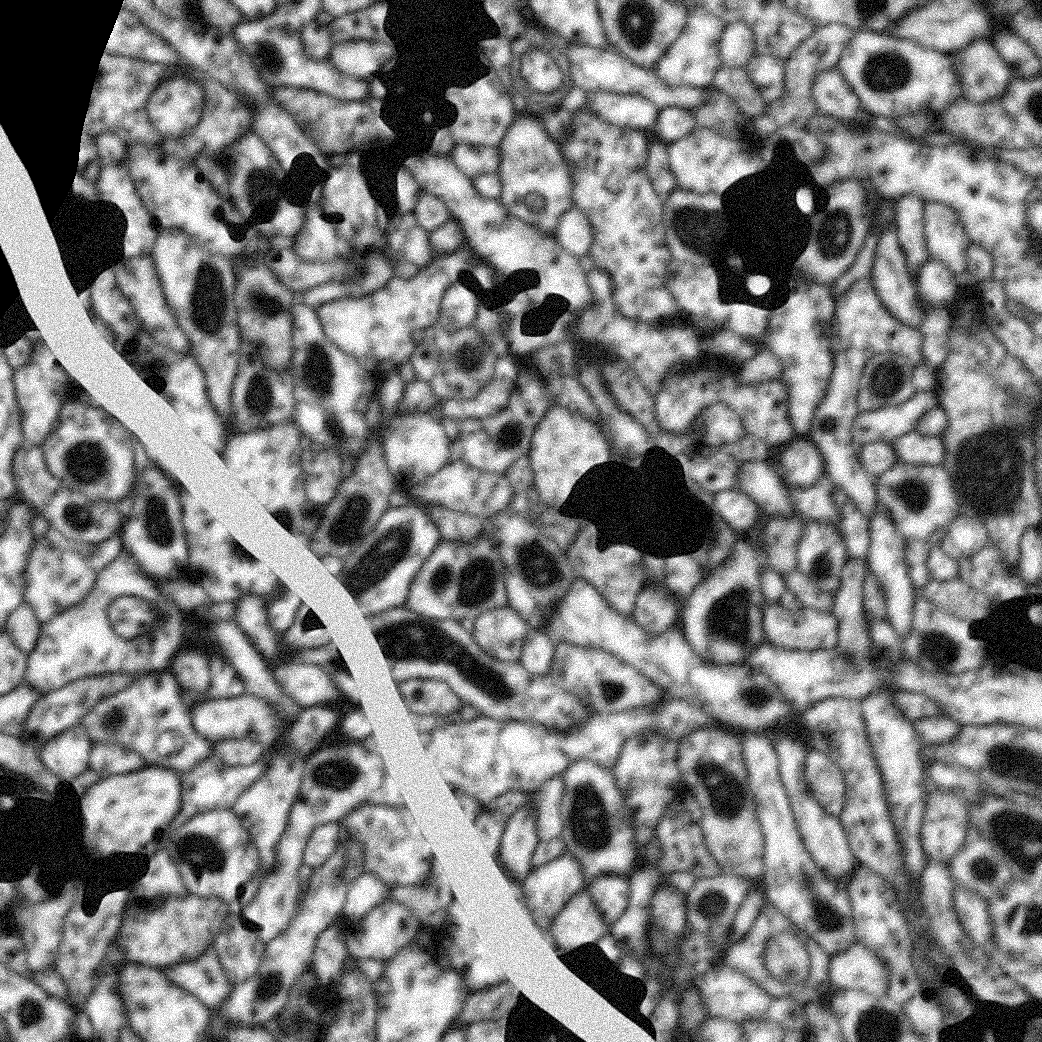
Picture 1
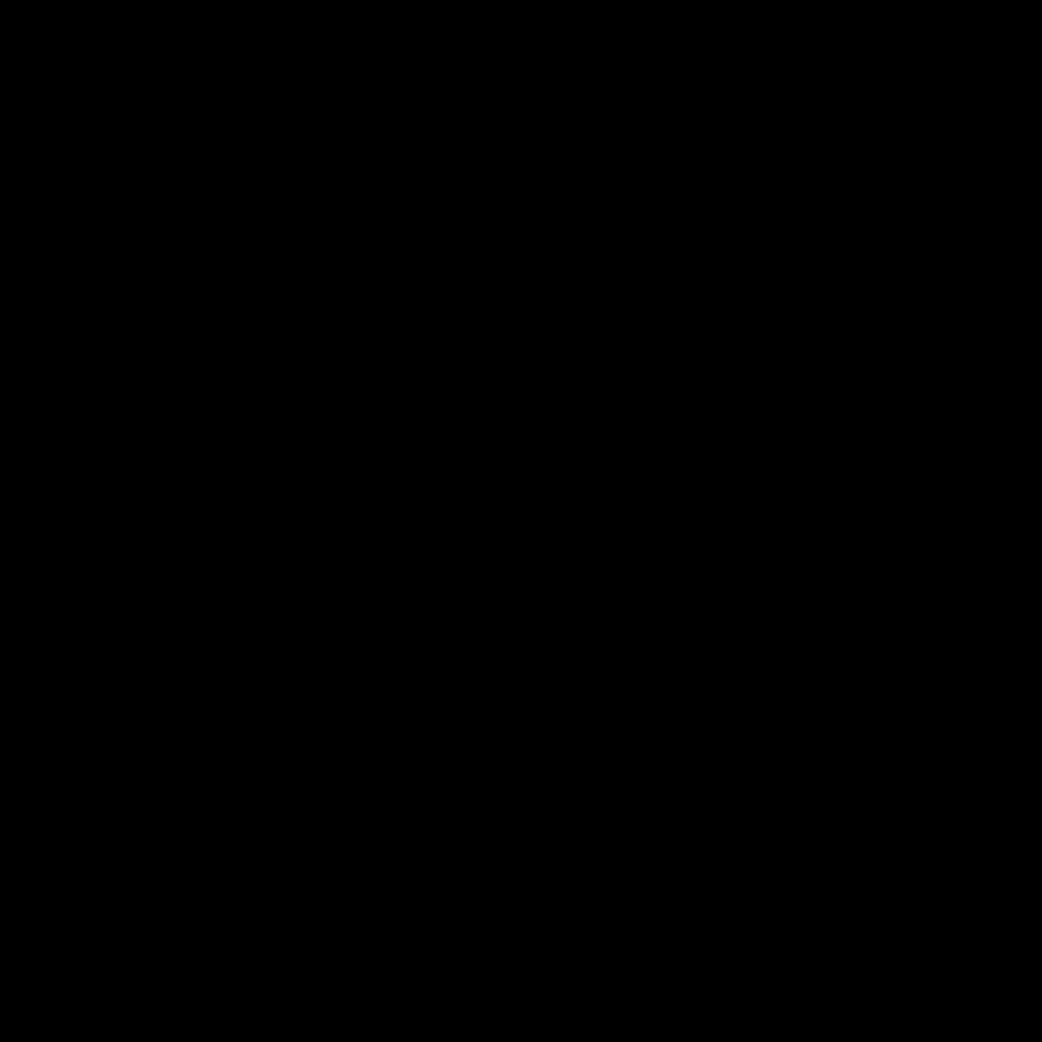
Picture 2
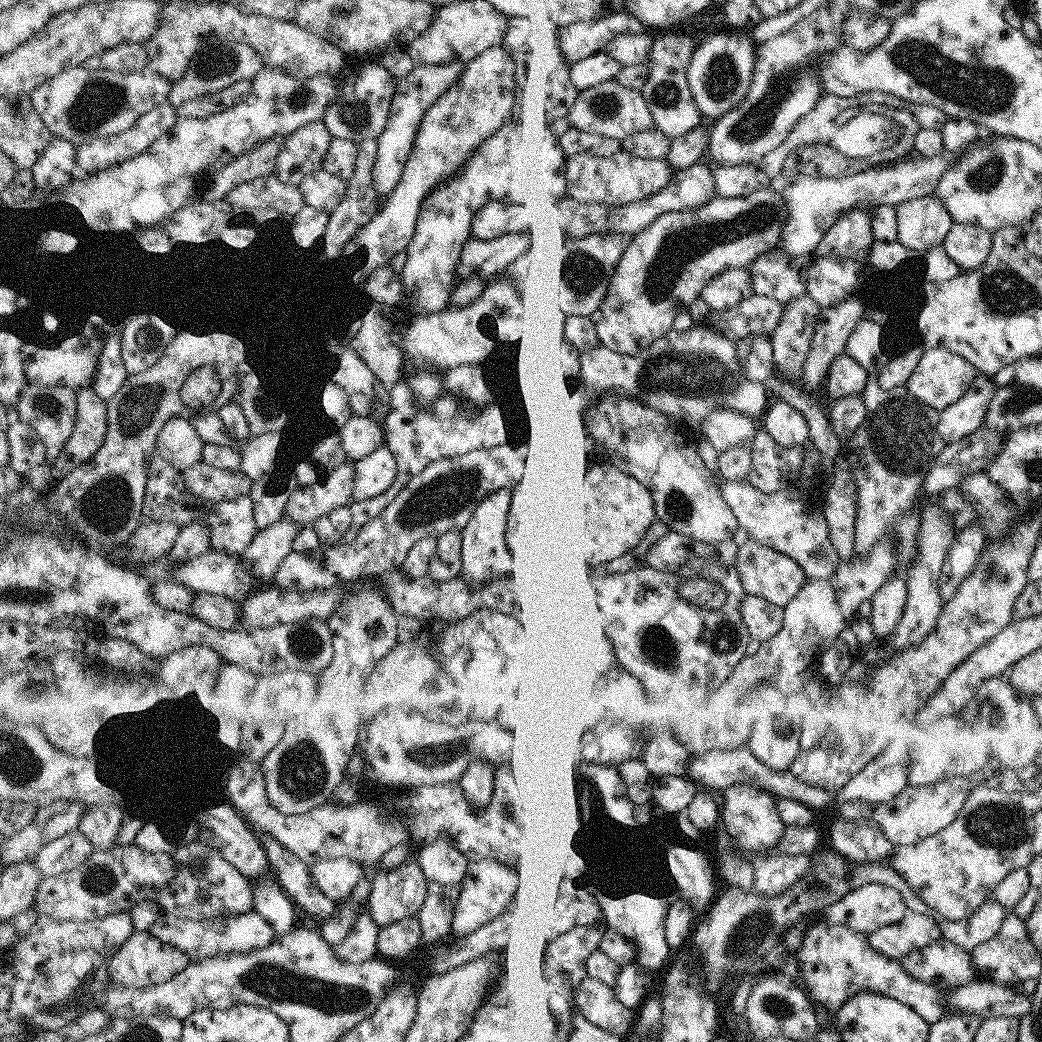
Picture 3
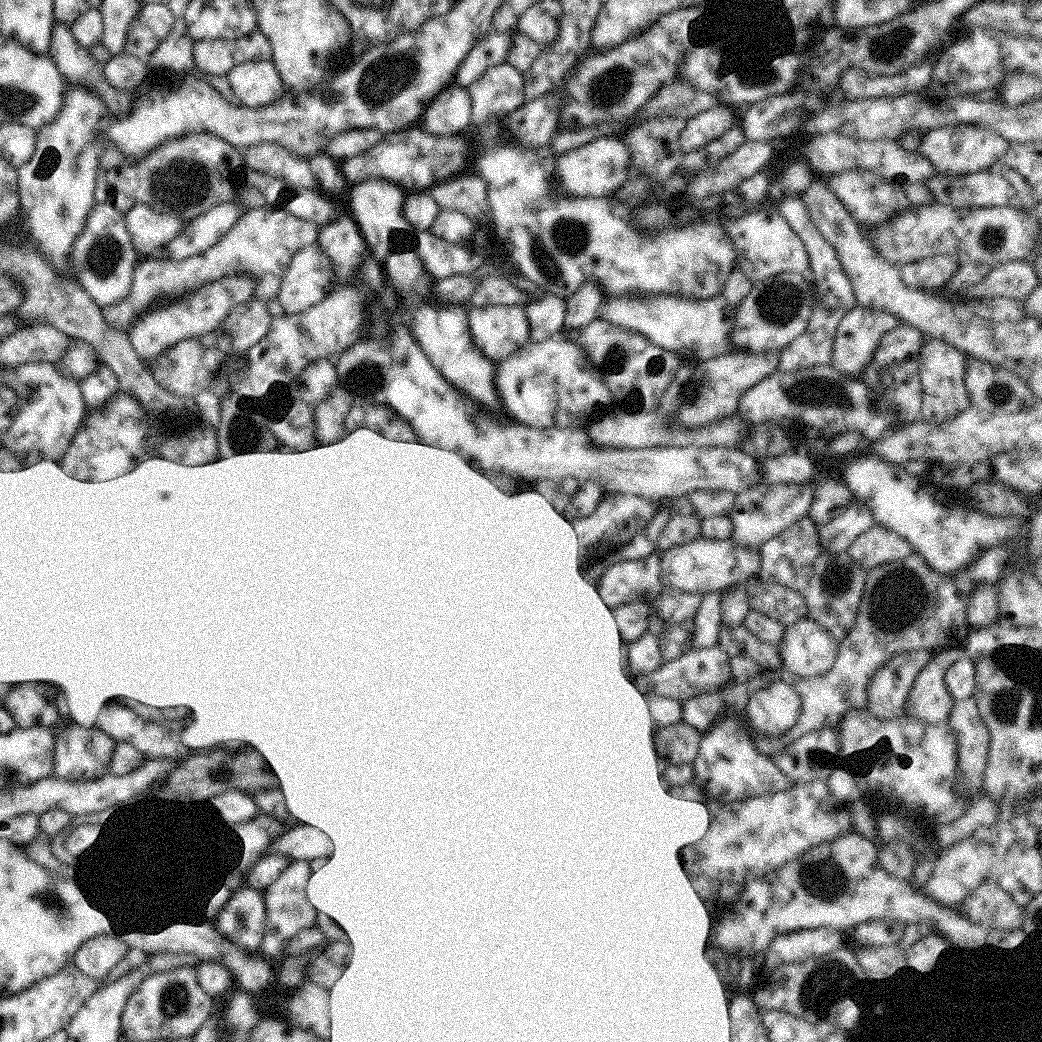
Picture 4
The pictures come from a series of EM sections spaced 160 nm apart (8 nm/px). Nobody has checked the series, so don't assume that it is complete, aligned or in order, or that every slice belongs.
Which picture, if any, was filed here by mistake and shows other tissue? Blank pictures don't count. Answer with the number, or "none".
none

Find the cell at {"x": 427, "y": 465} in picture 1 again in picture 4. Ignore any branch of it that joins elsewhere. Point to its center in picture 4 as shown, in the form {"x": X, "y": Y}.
{"x": 291, "y": 422}

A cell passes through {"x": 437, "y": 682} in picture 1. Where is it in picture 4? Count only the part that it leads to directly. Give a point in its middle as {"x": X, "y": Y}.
{"x": 453, "y": 226}

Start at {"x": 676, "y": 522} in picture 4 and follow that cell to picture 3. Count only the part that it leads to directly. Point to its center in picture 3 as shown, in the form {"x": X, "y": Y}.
{"x": 330, "y": 531}

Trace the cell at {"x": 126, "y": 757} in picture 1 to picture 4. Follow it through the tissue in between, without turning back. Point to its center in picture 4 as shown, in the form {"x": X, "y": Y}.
{"x": 212, "y": 56}

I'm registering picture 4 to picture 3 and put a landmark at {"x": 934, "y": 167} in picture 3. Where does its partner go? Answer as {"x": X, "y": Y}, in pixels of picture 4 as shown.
{"x": 62, "y": 798}

